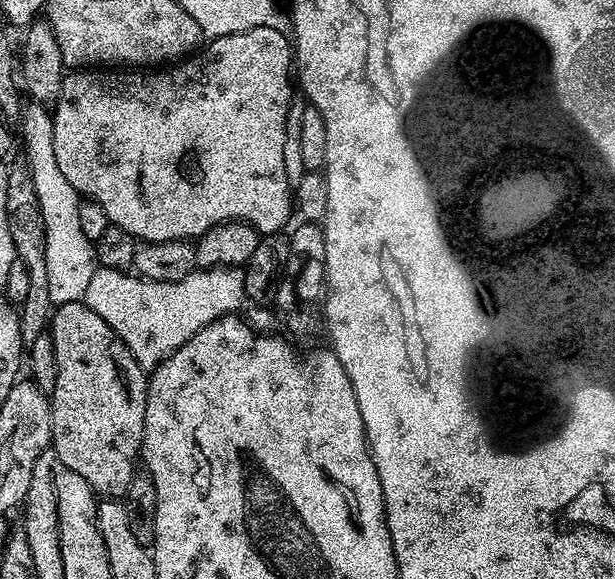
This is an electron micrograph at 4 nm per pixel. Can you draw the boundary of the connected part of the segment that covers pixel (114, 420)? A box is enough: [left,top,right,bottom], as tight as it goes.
[49,300,148,497]

